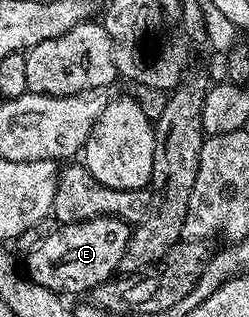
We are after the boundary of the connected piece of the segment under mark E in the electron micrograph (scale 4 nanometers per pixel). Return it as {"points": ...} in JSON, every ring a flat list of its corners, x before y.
{"points":[[88,218,86,222,67,222,58,225,56,228,50,229,49,235,39,244,39,248,35,248,27,256,27,262,29,262,29,270,27,266,27,276,35,284,39,284,43,288,47,288,51,292,60,294,62,296,70,296,69,294,81,294,84,292,92,292,99,284,108,282,110,278,114,277,118,273,121,261,125,255,125,249,129,243,129,236,131,233,130,223,122,222,119,218]]}

